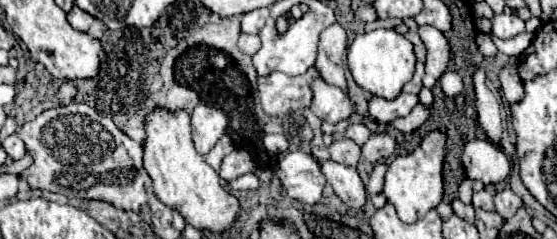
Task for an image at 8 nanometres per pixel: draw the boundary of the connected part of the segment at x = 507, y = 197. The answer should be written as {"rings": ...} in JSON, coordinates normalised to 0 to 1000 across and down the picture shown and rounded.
{"rings":[[[907,787],[907,795],[896,795],[889,812],[889,862],[892,862],[892,887],[903,904],[903,912],[917,912],[928,870],[935,862],[935,828],[917,795],[917,787]]]}

